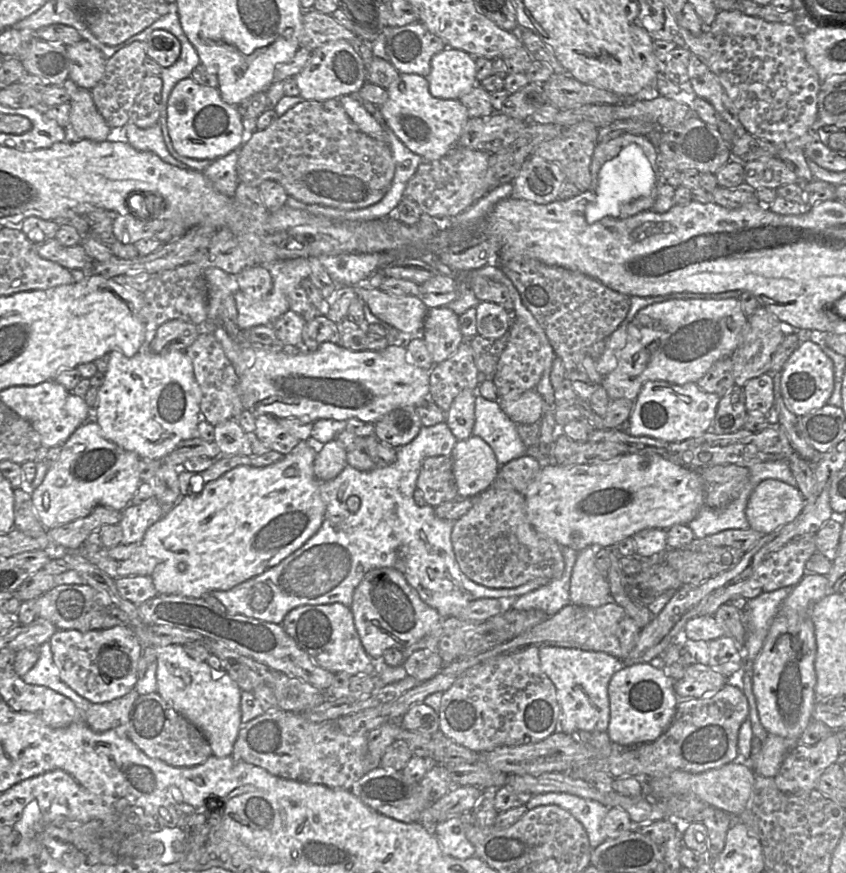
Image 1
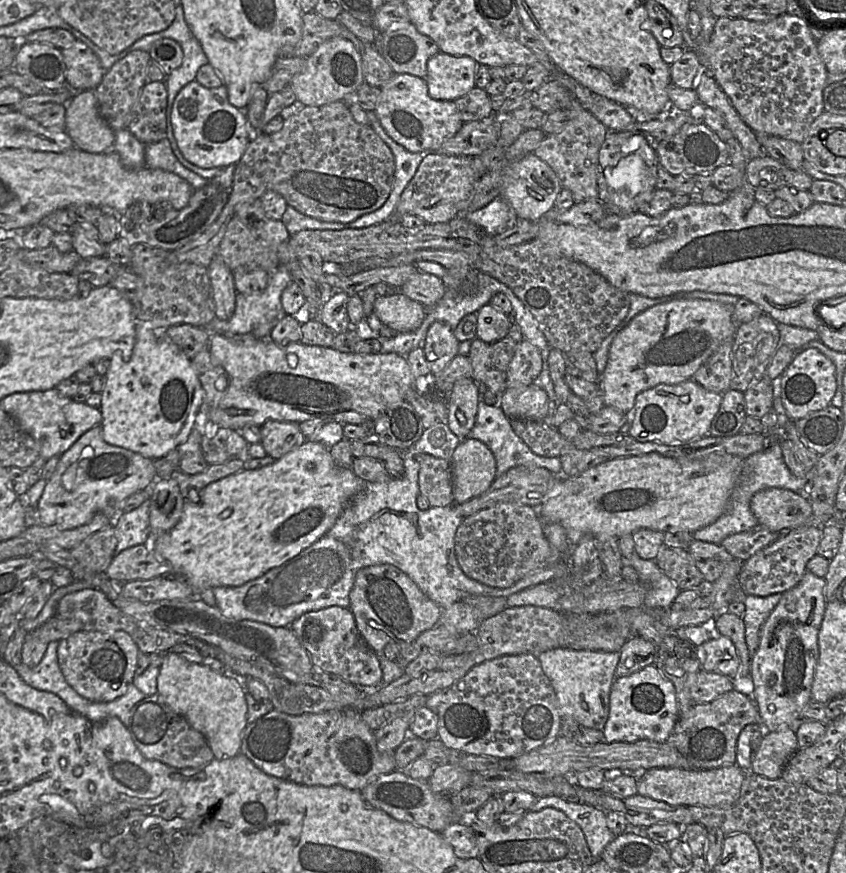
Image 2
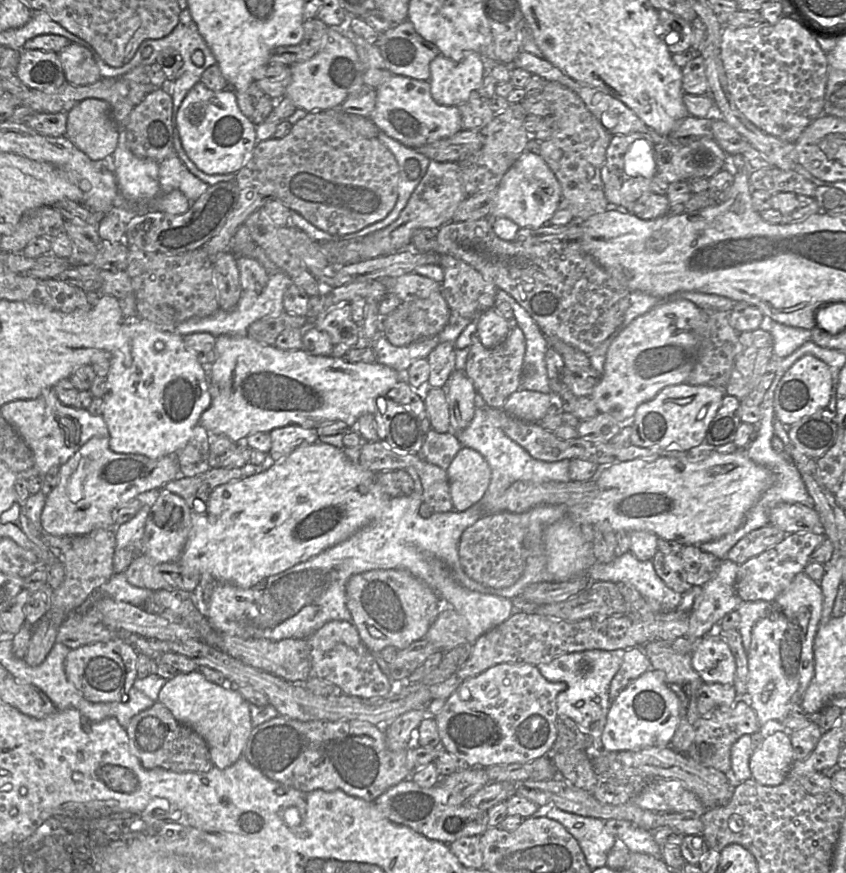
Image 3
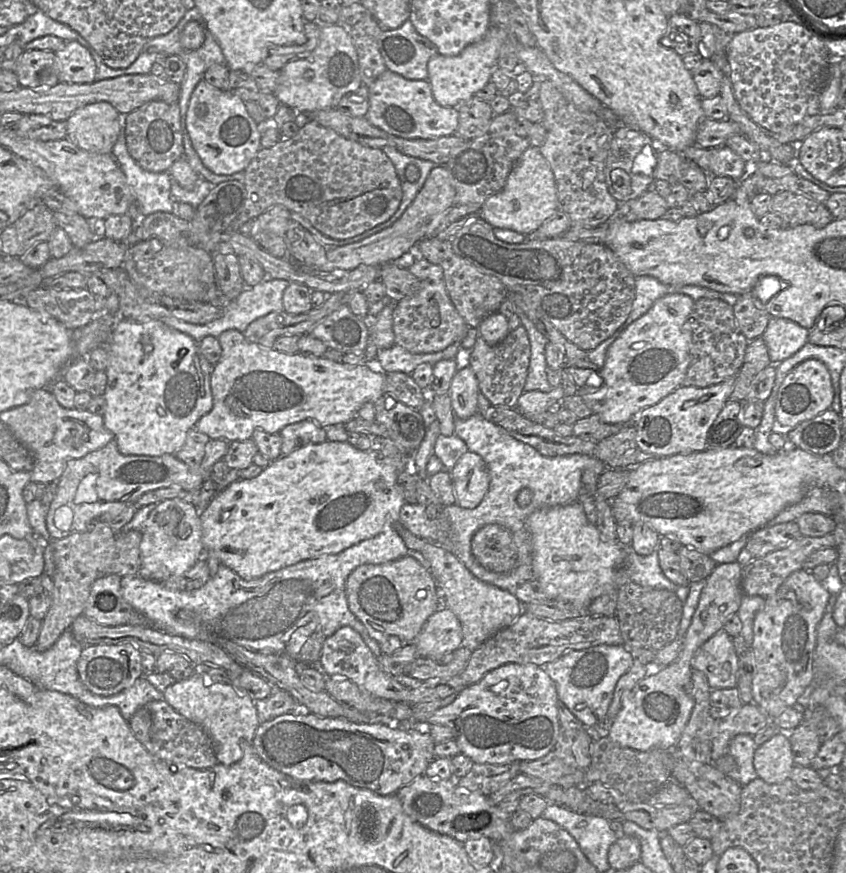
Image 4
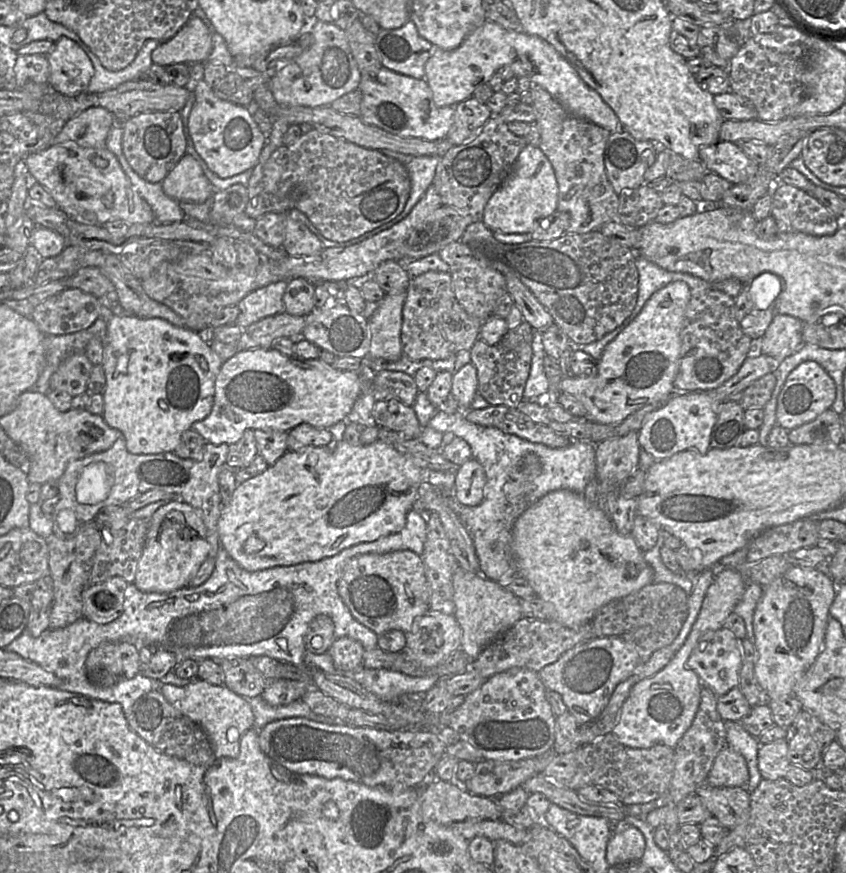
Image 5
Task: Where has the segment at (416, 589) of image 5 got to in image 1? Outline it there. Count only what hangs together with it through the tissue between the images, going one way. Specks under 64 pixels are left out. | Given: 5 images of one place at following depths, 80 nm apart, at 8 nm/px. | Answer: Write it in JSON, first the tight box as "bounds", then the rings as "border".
{"bounds":[350,568,443,662],"border":[[[394,568],[368,571],[354,591],[350,610],[363,648],[375,662],[382,660],[384,651],[389,648],[403,650],[414,645],[443,619]]]}

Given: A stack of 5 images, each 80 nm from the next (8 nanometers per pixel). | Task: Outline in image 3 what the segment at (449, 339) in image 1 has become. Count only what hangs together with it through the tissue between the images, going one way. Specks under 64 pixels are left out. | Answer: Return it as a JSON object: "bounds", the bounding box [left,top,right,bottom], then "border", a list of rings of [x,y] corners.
{"bounds":[428,343,455,388],"border":[[[439,343],[428,355],[430,374],[428,385],[431,388],[444,388],[455,368],[455,344]]]}

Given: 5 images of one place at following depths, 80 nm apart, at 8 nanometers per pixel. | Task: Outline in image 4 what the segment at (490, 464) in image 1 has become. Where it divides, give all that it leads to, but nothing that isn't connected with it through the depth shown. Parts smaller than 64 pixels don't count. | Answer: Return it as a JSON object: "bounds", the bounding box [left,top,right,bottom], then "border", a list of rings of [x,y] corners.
{"bounds":[450,451,490,508],"border":[[[467,451],[450,471],[456,504],[462,508],[475,508],[486,495],[490,474],[485,461],[478,454]]]}

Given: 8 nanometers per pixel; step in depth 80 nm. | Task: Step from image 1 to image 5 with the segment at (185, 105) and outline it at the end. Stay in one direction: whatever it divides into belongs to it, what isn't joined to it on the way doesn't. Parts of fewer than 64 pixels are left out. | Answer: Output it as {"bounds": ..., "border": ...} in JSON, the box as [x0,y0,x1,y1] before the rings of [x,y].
{"bounds":[188,79,267,178],"border":[[[203,79],[197,83],[194,95],[188,130],[196,152],[207,167],[220,178],[230,178],[252,169],[258,163],[267,135],[261,132],[247,107],[218,98]]]}

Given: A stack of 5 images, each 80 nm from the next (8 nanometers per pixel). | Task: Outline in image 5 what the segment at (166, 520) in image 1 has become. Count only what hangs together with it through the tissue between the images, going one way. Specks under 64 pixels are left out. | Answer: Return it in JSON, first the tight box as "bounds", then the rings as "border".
{"bounds":[218,439,431,572],"border":[[[377,439],[369,445],[352,445],[345,440],[332,441],[327,446],[308,446],[302,450],[287,451],[277,462],[265,471],[238,485],[230,502],[221,509],[218,520],[218,534],[221,544],[228,554],[243,569],[254,572],[275,566],[289,566],[307,561],[318,561],[334,556],[343,549],[363,542],[372,542],[383,536],[400,532],[406,525],[407,513],[413,508],[417,491],[421,483],[426,481],[431,470],[422,469],[410,459],[399,453],[389,444]]]}

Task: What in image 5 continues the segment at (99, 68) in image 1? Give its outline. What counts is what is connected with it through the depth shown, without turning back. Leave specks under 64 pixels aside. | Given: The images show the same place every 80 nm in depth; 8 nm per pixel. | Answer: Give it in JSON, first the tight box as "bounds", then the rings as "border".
{"bounds":[47,37,94,96],"border":[[[61,37],[47,55],[49,85],[65,95],[76,96],[86,91],[94,75],[94,66],[83,48],[68,37]]]}

